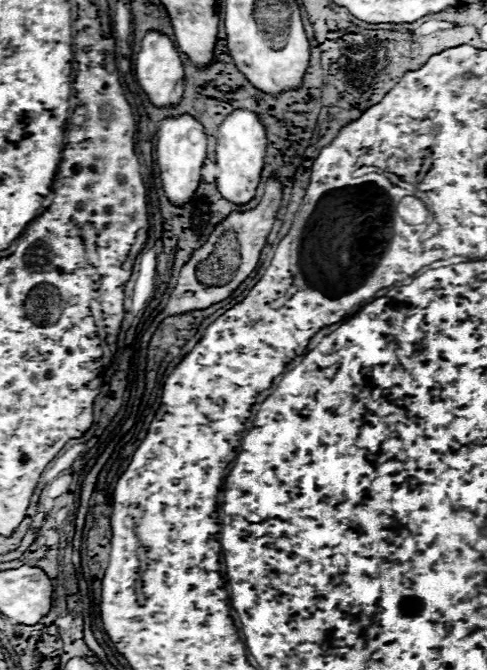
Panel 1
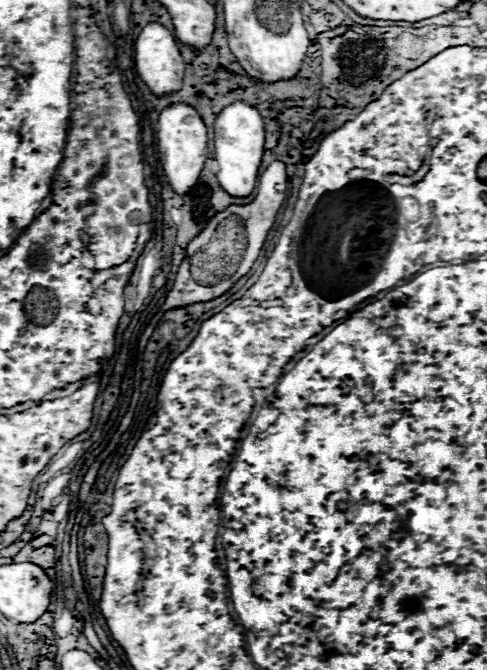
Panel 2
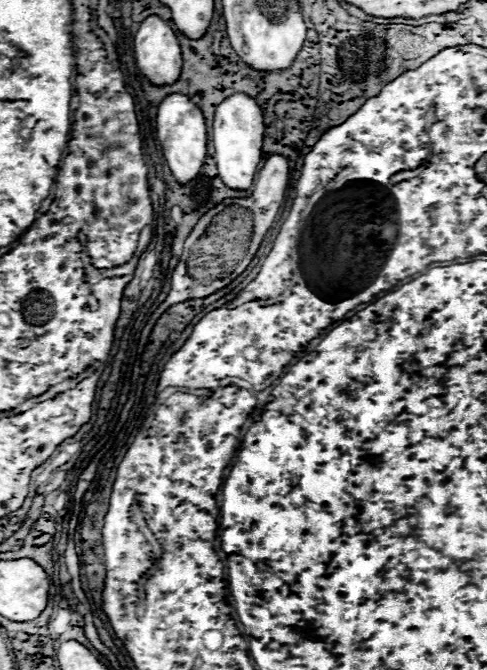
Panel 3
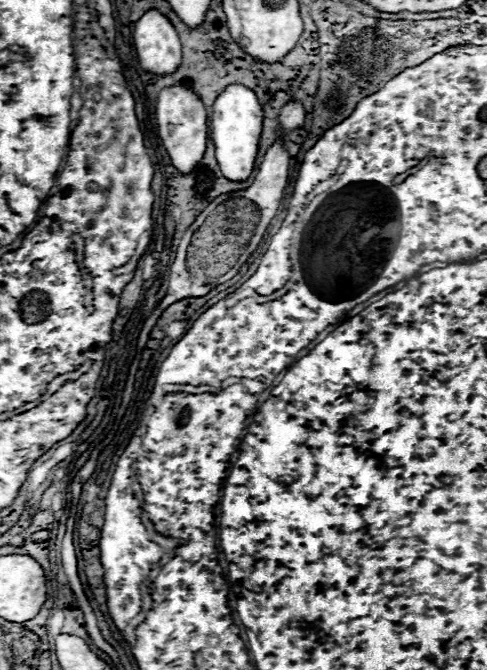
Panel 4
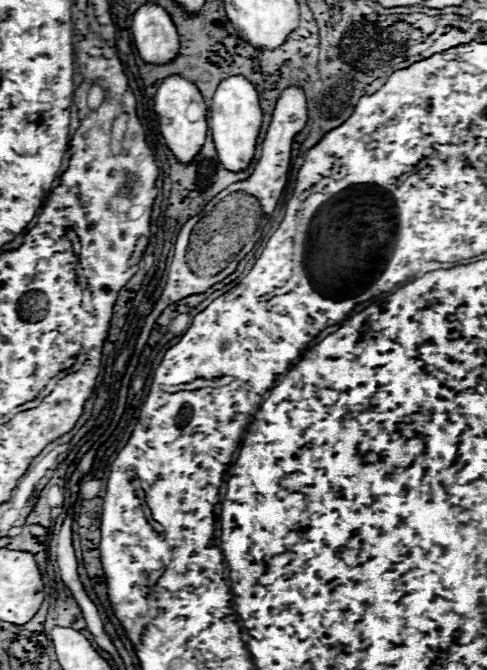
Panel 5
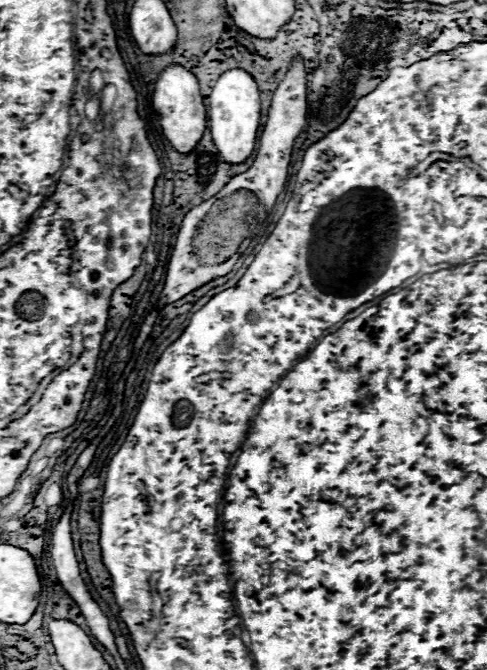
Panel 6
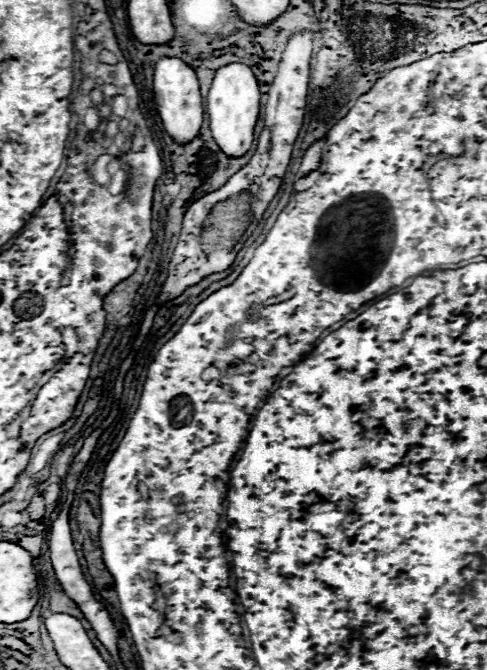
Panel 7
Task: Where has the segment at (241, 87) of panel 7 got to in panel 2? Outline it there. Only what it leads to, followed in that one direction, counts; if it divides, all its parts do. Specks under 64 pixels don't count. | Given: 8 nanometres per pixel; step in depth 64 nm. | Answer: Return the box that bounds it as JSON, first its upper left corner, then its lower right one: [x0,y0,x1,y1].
[214,102,264,196]

